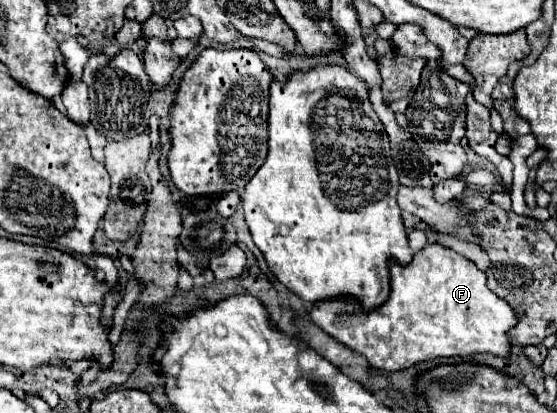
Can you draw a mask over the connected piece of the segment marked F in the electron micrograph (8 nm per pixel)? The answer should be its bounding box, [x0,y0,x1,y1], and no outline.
[311,243,517,371]

